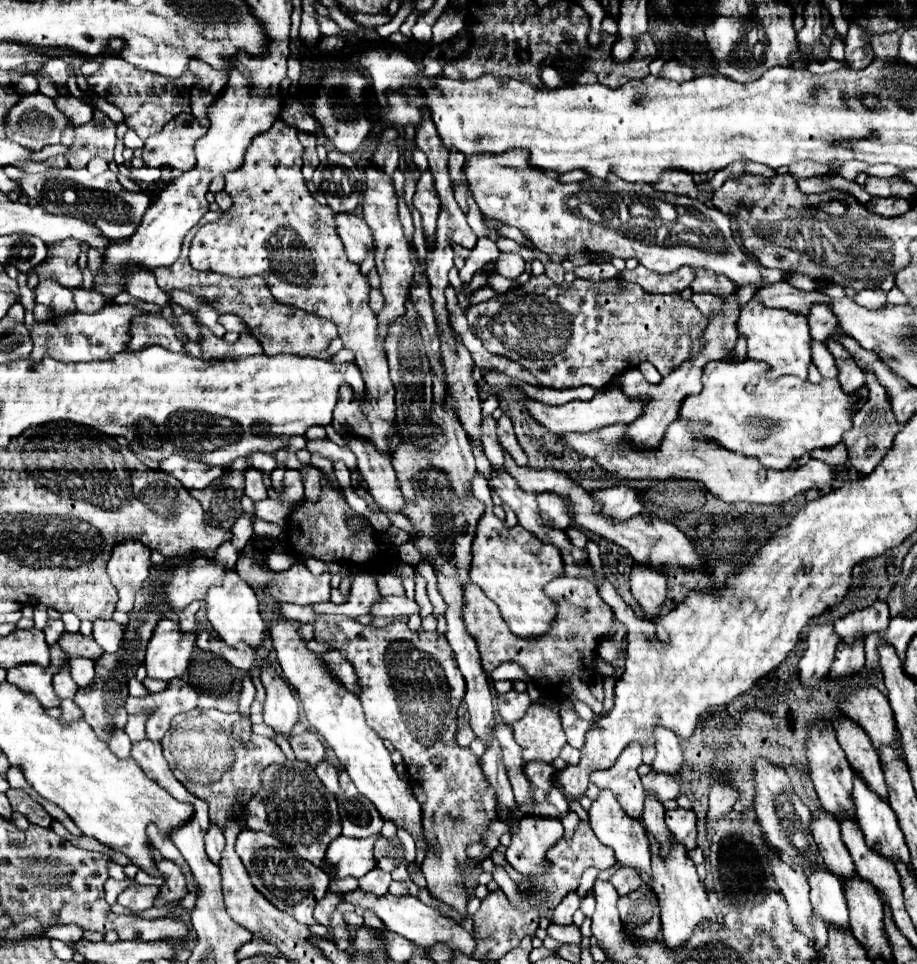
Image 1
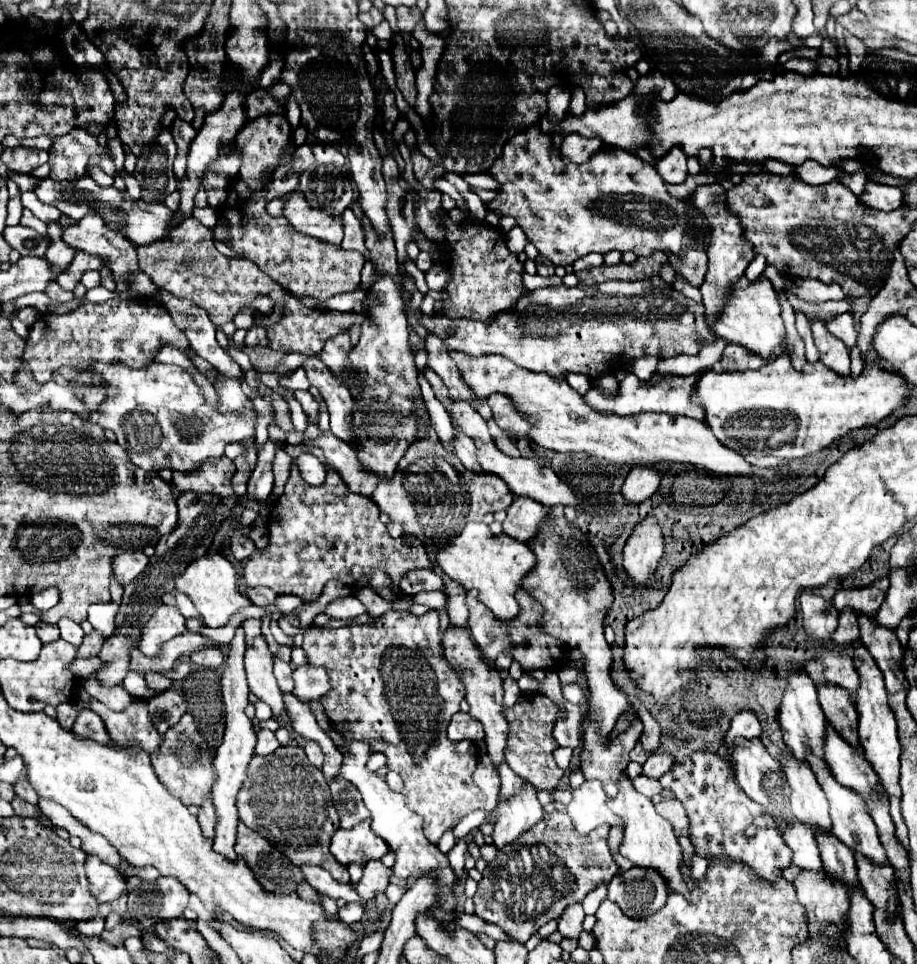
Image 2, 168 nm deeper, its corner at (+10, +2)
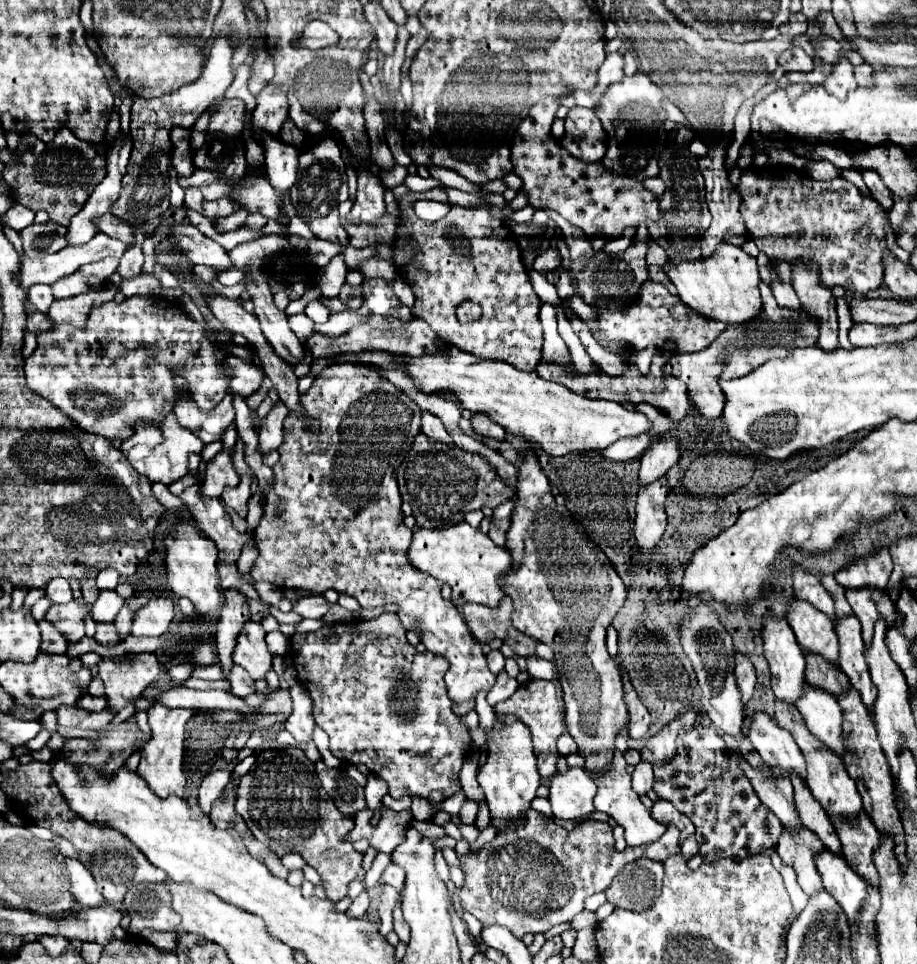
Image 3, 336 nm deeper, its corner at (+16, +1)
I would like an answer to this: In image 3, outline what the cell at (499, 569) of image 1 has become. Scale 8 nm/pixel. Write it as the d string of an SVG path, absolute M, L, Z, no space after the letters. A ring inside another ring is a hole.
M466 521L446 527L446 529L416 529L408 551L408 559L420 571L448 583L452 587L452 603L460 609L462 603L480 603L486 607L498 607L504 591L500 587L500 577L512 569L512 557L508 549L492 543L488 535L480 529L470 527Z

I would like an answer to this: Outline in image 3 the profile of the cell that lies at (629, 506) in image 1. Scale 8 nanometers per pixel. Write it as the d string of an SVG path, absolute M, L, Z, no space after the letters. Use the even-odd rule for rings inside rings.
M660 439L654 441L640 457L640 473L638 473L638 487L646 487L654 483L658 477L666 475L680 457L680 449L676 439Z

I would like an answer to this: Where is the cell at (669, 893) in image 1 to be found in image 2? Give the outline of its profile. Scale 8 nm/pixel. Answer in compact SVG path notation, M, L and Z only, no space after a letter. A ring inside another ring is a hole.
M622 776L618 782L620 792L614 798L608 798L608 806L614 814L618 814L624 822L624 838L620 842L620 854L630 858L634 866L648 866L658 870L666 880L668 880L668 890L684 894L686 898L690 898L690 888L686 886L682 874L680 874L680 866L682 866L682 848L678 844L678 838L672 832L672 826L656 814L654 804L650 798L638 794L630 782L628 776Z

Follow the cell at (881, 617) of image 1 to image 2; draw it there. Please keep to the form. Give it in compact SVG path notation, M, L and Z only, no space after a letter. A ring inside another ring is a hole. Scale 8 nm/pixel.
M880 578L874 584L870 584L868 588L852 588L852 590L838 590L832 604L834 608L842 610L846 606L854 608L856 612L862 612L866 616L874 616L874 612L880 608L880 604L884 602L886 590L888 590L890 582L888 578Z

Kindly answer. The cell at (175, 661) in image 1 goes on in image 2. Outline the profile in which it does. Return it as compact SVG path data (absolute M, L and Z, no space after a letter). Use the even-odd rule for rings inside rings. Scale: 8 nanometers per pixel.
M160 606L154 616L142 626L142 636L140 636L140 650L148 656L148 658L156 658L160 646L186 632L184 626L184 616L180 614L178 608L174 606Z

